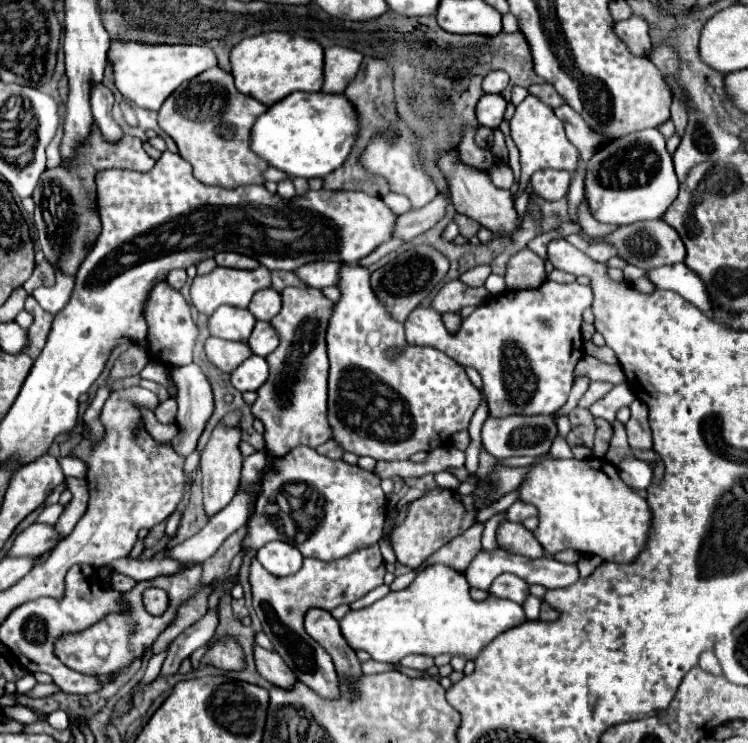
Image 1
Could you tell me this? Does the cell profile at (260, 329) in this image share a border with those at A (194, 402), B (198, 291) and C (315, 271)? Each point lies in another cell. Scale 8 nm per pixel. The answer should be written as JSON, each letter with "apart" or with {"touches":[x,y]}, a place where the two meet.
{"A":"apart","B":"apart","C":"apart"}

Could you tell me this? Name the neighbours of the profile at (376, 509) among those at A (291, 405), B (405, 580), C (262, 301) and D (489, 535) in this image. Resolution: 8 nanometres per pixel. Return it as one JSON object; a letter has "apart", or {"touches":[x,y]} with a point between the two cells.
{"A":{"touches":[291,450]},"B":"apart","C":"apart","D":"apart"}

